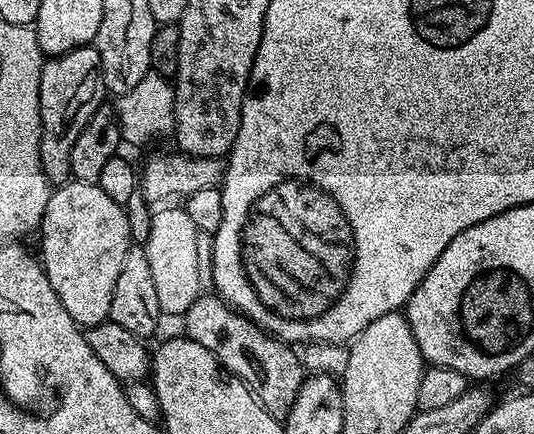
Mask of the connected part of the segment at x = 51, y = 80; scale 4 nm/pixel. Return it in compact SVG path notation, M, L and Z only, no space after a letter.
M93 46L69 50L60 56L52 56L46 61L41 70L39 83L39 121L41 122L41 138L39 139L39 165L52 185L66 184L72 179L71 159L73 146L81 130L93 118L93 114L104 103L105 89L103 86L103 71L99 65L99 51Z

